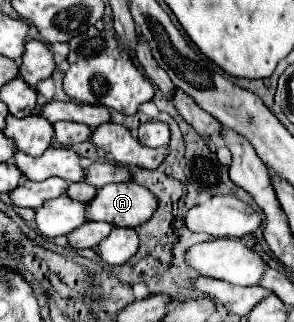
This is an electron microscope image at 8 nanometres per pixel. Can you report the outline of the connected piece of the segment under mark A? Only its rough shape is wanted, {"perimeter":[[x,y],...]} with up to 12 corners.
{"perimeter":[[110,183],[86,203],[88,221],[138,227],[156,197],[138,183]]}

